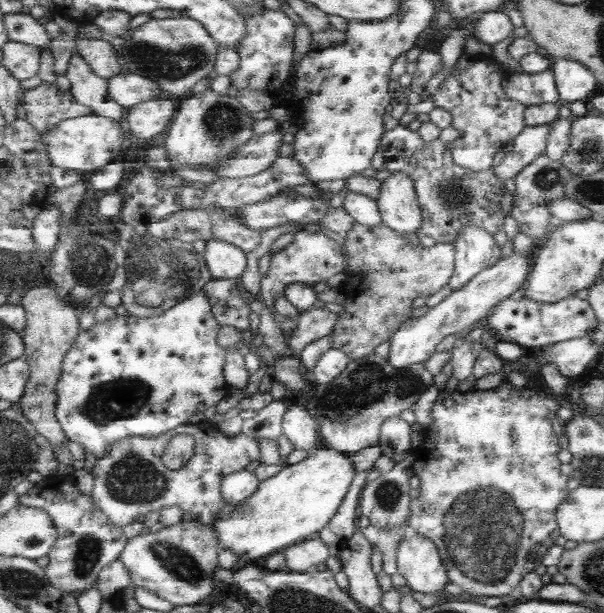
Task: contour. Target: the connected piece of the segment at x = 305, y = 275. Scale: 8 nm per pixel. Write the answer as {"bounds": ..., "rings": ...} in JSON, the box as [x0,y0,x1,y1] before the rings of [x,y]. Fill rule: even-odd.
{"bounds":[261,231,346,312],"rings":[[[308,231],[297,232],[291,244],[288,243],[286,247],[271,256],[269,270],[263,276],[261,294],[265,305],[273,312],[279,296],[286,296],[287,288],[293,286],[293,284],[312,286],[319,282],[327,282],[331,276],[346,271],[339,242],[335,242],[331,236],[313,234]]]}

